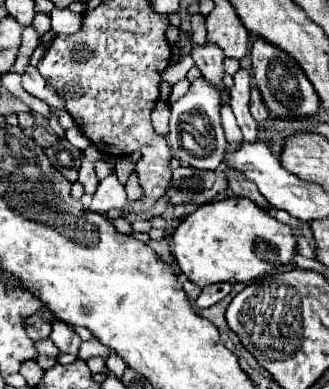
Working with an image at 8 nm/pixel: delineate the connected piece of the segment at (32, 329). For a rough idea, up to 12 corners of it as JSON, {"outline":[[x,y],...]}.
{"outline":[[29,316],[25,330],[31,340],[51,334],[51,322]]}

